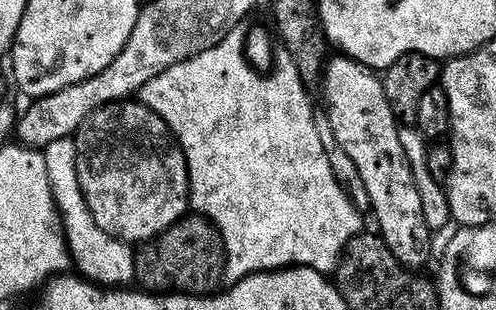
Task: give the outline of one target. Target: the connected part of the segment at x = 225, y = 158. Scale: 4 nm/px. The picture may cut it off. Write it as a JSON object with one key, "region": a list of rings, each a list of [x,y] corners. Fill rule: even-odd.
{"region":[[[243,26],[234,27],[212,49],[206,49],[203,53],[169,66],[164,73],[157,74],[156,77],[141,87],[138,92],[139,102],[144,103],[148,108],[152,108],[155,113],[161,116],[181,146],[189,173],[190,207],[197,214],[209,219],[221,233],[222,244],[226,250],[224,275],[227,280],[243,279],[261,271],[276,271],[280,267],[310,267],[314,271],[323,273],[333,272],[341,260],[348,240],[363,230],[363,216],[350,204],[350,198],[346,196],[344,189],[340,189],[336,177],[332,177],[332,165],[329,164],[328,155],[324,151],[320,137],[317,136],[314,109],[308,103],[307,88],[304,87],[302,78],[296,70],[290,51],[285,47],[280,47],[279,50],[277,48],[272,55],[271,69],[267,73],[263,73],[251,66],[246,59],[245,32]]]}

